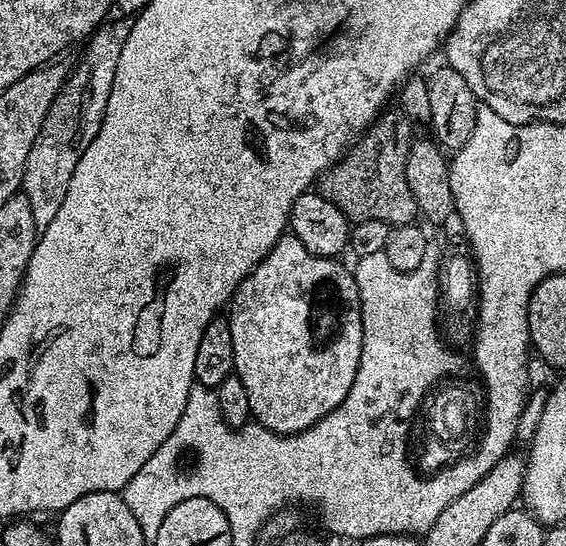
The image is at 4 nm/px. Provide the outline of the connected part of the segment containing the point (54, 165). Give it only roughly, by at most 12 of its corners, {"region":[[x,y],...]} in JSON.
{"region":[[133,18],[88,37],[42,123],[22,195],[53,222],[97,136]]}

